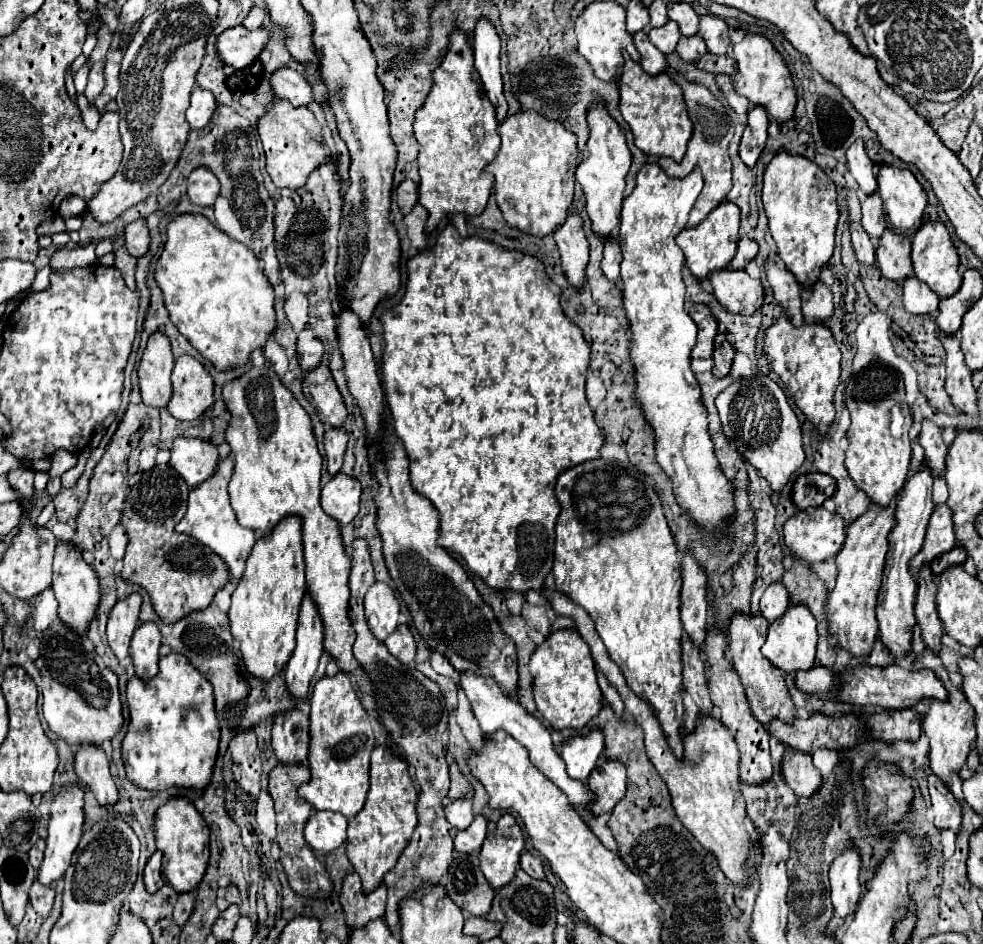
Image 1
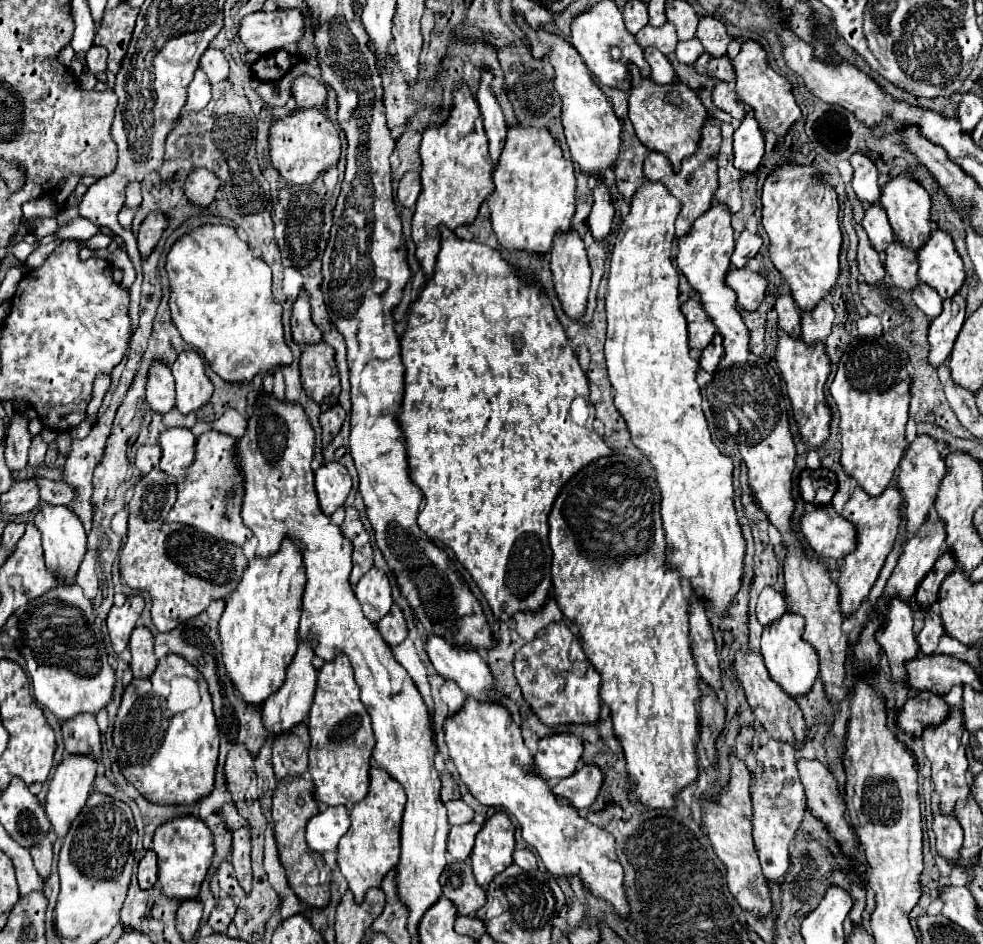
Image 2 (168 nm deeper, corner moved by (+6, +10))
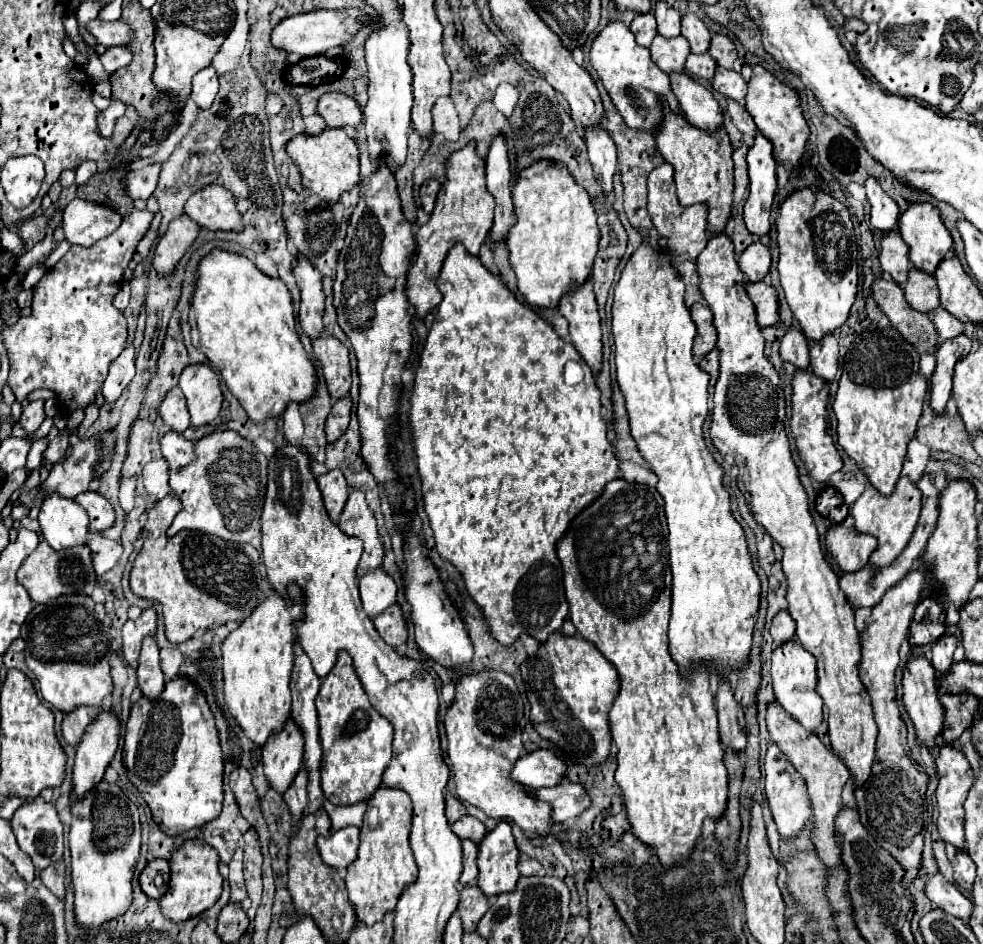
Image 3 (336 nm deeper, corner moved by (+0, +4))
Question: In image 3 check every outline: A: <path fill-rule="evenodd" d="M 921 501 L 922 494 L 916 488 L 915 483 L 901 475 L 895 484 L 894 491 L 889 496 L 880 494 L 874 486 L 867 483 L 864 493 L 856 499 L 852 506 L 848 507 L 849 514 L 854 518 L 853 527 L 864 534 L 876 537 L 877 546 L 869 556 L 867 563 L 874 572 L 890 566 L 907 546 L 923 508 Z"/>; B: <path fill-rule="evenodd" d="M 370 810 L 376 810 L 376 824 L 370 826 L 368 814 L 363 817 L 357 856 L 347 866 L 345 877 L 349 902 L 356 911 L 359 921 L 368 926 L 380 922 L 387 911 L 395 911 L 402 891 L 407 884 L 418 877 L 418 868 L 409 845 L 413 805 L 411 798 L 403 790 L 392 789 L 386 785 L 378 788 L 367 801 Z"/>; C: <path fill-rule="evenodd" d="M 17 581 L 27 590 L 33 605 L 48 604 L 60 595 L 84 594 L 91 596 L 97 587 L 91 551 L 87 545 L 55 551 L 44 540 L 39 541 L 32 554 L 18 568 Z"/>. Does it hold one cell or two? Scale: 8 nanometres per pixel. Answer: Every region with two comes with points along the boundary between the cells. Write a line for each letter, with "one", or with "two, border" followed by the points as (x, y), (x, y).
A: one
B: one
C: one

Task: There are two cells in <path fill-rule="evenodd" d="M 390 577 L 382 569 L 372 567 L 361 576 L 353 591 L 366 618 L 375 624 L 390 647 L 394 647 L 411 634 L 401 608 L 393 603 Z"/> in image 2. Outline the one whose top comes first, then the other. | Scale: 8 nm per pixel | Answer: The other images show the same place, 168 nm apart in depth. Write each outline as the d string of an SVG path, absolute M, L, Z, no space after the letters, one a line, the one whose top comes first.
M372 567L361 576L353 589L366 618L375 625L392 607L390 577L382 569Z
M392 603L390 611L388 611L383 618L378 620L375 625L378 632L382 635L382 638L388 642L390 647L401 644L406 637L411 636L402 614L402 610L400 609L398 604Z

